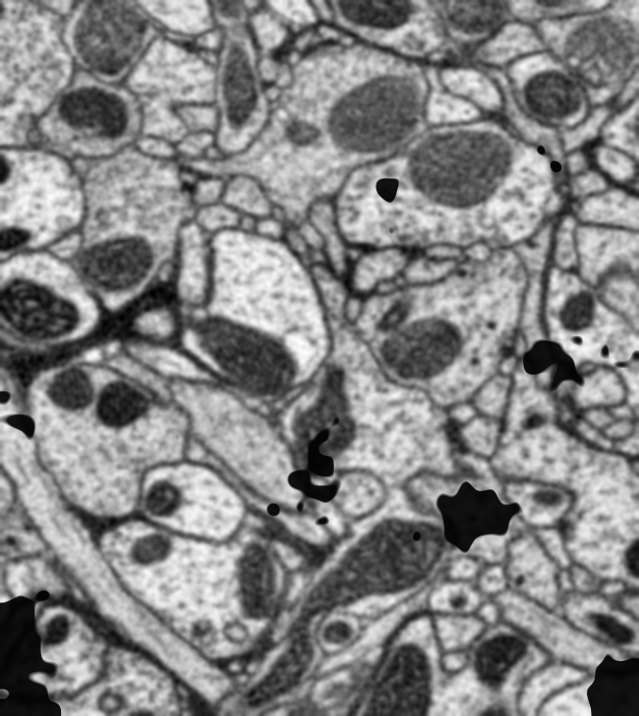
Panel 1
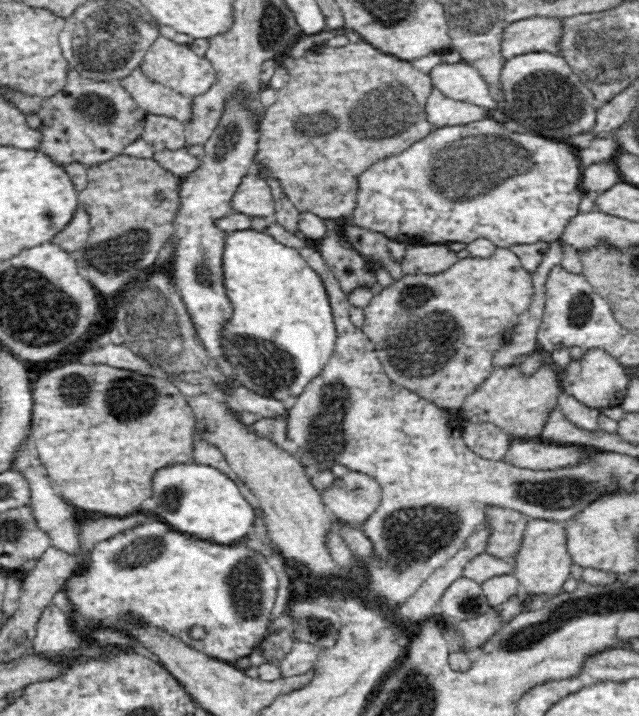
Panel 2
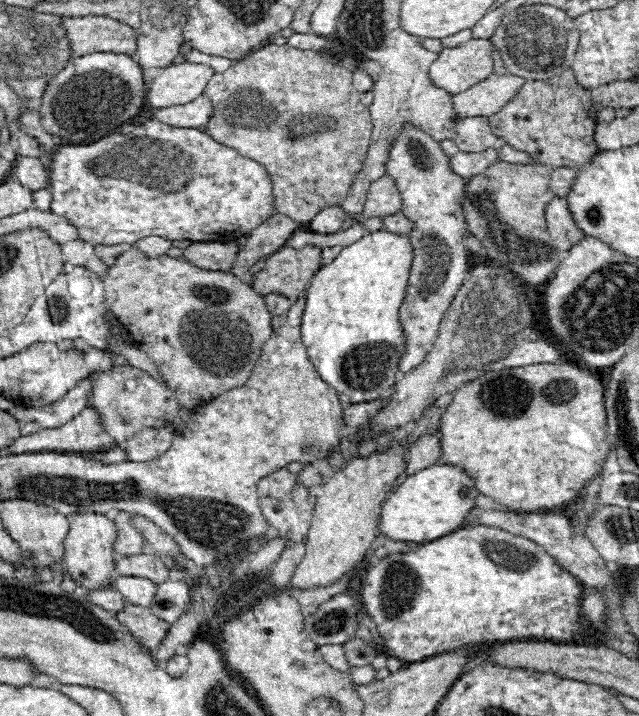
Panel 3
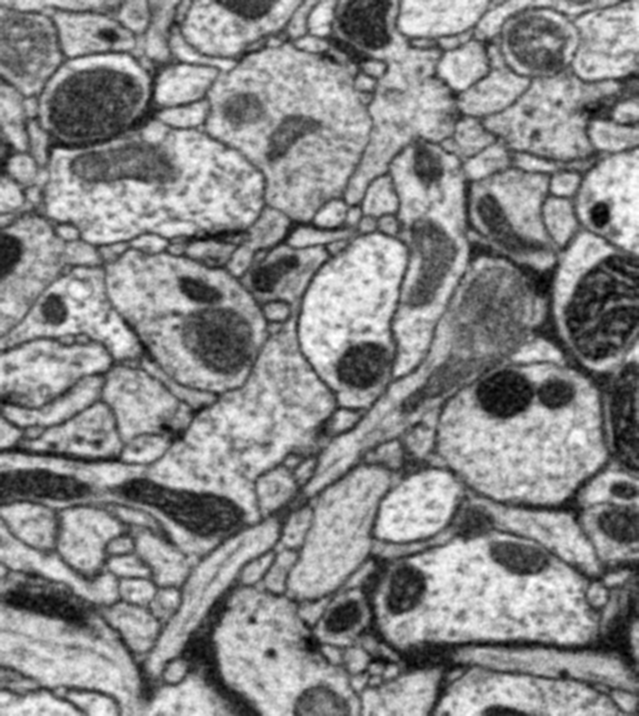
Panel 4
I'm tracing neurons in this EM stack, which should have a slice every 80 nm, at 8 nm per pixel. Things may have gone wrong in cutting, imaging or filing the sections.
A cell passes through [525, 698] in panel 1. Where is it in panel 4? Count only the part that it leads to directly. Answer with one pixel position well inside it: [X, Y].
[103, 715]

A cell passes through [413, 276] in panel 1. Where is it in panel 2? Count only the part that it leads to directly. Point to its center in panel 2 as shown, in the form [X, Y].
[432, 259]

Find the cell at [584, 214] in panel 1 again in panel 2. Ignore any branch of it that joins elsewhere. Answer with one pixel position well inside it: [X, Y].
[626, 201]

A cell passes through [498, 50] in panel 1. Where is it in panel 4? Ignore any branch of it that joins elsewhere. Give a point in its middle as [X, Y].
[84, 33]

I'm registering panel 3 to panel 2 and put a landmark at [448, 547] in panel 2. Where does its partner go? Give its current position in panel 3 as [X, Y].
[190, 547]

